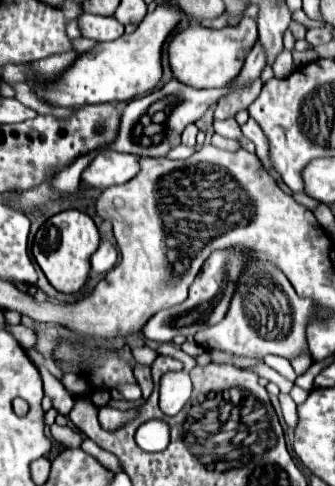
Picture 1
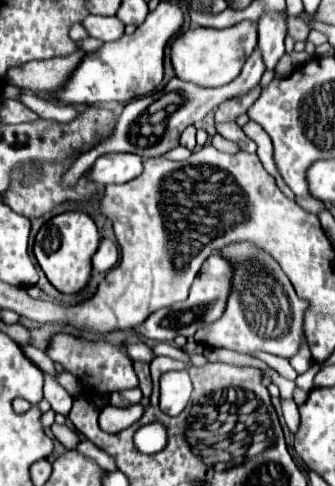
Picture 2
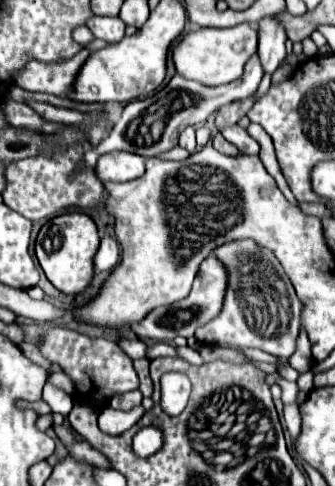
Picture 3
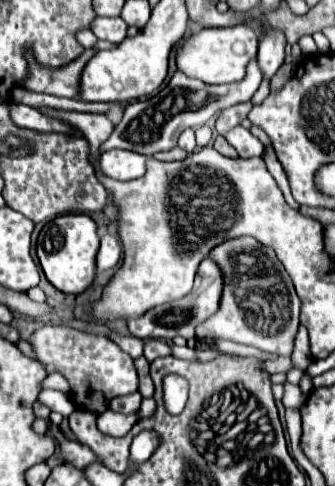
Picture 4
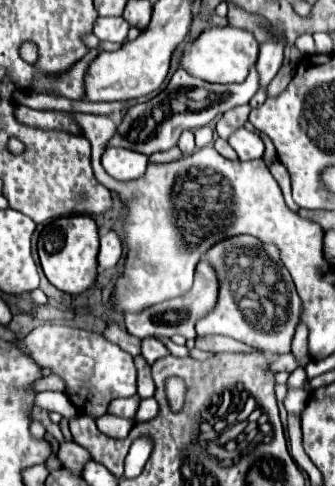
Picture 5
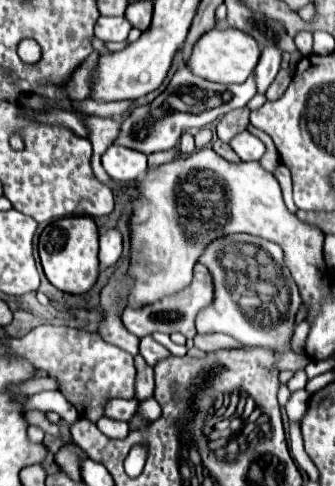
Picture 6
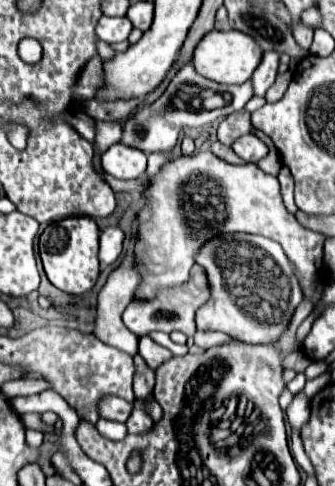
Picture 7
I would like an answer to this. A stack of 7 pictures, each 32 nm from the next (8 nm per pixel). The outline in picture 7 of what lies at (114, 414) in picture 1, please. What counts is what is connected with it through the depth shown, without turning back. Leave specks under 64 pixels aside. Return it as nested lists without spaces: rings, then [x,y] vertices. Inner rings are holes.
[[[100,418],[96,422],[96,428],[108,440],[124,440],[126,438],[126,424],[122,424],[122,422],[114,422],[114,420]]]

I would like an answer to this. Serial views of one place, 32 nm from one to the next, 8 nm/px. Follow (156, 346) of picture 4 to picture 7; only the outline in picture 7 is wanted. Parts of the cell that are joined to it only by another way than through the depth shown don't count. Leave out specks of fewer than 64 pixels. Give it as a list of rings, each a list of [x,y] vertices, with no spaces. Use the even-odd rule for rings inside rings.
[[[150,336],[140,338],[140,352],[138,352],[138,354],[146,360],[146,364],[148,364],[150,368],[158,368],[160,362],[172,358],[172,352],[166,350],[166,348],[162,348],[160,344],[156,344]]]

